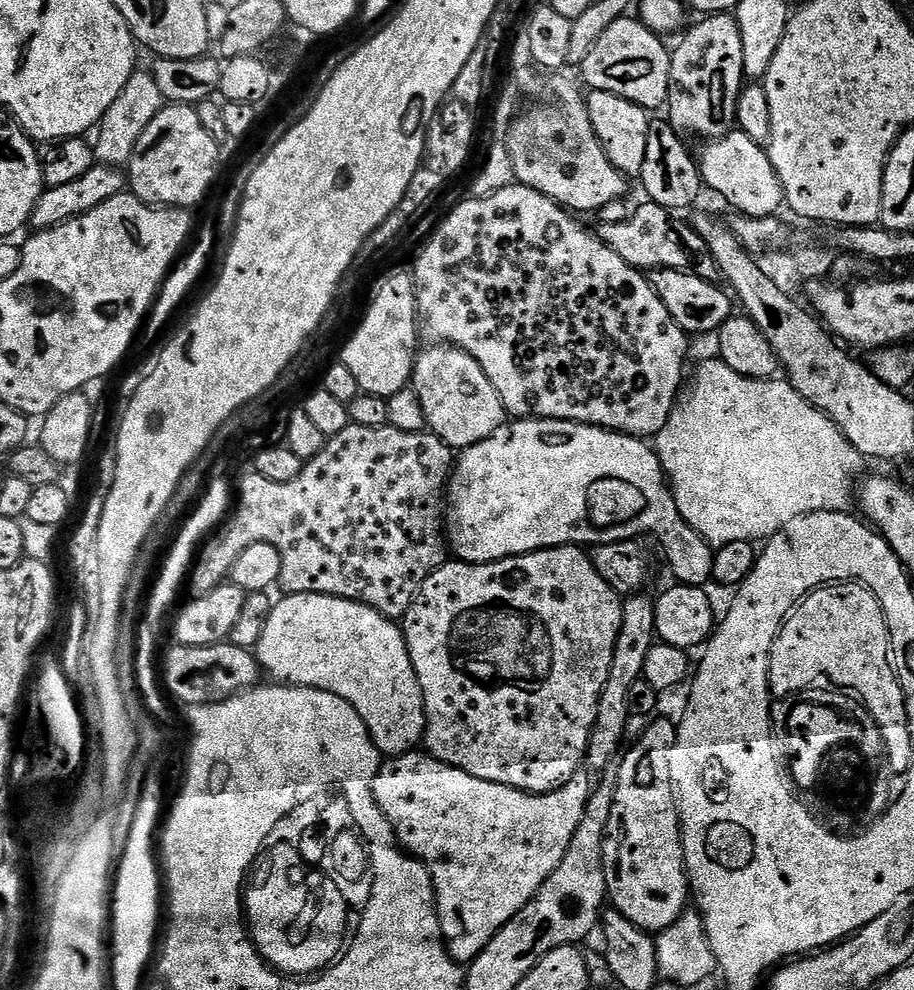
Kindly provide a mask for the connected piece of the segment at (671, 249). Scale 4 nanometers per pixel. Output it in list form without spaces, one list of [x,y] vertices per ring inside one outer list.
[[[644,202],[640,209],[631,213],[630,219],[621,224],[601,223],[598,228],[598,235],[605,244],[609,244],[611,248],[623,256],[627,264],[631,264],[633,268],[641,270],[655,270],[661,267],[662,260],[652,256],[652,244],[656,248],[660,248],[660,252],[665,256],[665,261],[680,262],[676,260],[688,260],[691,256],[709,255],[706,242],[702,242],[702,238],[692,229],[691,223],[687,219],[677,219],[668,209],[658,206],[651,202]]]

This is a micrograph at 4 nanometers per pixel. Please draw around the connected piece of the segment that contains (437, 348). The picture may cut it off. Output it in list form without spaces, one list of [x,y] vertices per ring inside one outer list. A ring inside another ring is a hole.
[[[436,344],[419,353],[416,357],[416,367],[412,369],[411,387],[415,388],[418,398],[422,402],[422,408],[426,414],[426,422],[432,435],[437,436],[442,442],[446,442],[453,450],[463,450],[490,438],[503,428],[506,423],[504,403],[494,390],[490,378],[486,378],[486,370],[478,366],[478,362],[470,354],[466,354],[460,348],[454,348],[451,344]]]

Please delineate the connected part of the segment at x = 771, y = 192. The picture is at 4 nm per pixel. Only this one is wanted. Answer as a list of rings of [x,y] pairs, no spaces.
[[[734,130],[729,136],[723,136],[720,140],[705,143],[703,147],[704,153],[699,153],[698,163],[705,185],[709,189],[713,188],[726,203],[733,204],[739,215],[766,218],[767,216],[776,216],[779,213],[779,208],[785,207],[784,187],[770,162],[765,145],[754,142],[744,132]]]

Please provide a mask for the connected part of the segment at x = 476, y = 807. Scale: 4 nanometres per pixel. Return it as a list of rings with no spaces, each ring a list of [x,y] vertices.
[[[420,750],[385,759],[372,783],[372,796],[382,814],[396,831],[396,839],[411,855],[428,865],[432,885],[436,888],[436,910],[440,914],[440,932],[448,953],[457,962],[476,959],[494,934],[536,897],[536,892],[562,862],[588,799],[594,791],[593,781],[578,774],[566,786],[553,792],[523,792],[510,786],[474,778]]]

